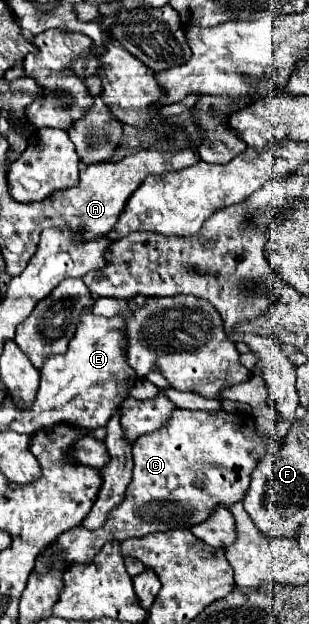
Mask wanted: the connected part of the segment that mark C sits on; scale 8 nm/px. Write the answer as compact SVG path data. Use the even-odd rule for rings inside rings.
M173 410L165 428L141 436L133 444L133 480L127 488L125 502L113 508L109 520L99 530L87 530L77 526L67 530L49 546L45 558L65 558L65 564L89 564L105 542L143 538L153 532L169 532L177 528L191 528L205 522L217 506L231 508L233 502L243 502L251 482L251 472L257 464L281 450L281 440L275 436L263 436L253 416L229 414L225 410L217 414Z

